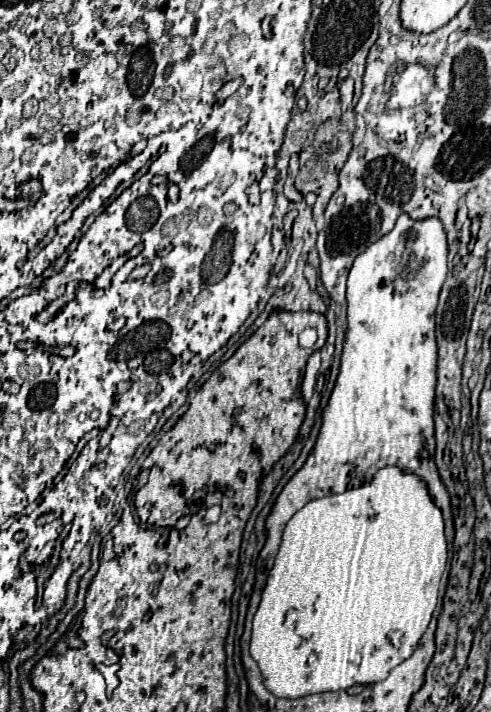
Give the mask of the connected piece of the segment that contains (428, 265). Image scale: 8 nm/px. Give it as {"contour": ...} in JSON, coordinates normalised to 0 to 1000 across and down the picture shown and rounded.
{"contour":[[[815,303],[802,323],[790,331],[778,331],[766,343],[758,343],[745,354],[737,354],[713,385],[709,385],[709,461],[697,494],[697,514],[676,548],[672,565],[656,581],[656,601],[644,618],[635,638],[627,640],[623,652],[591,671],[578,683],[574,694],[566,697],[546,730],[546,758],[530,784],[554,795],[558,781],[574,761],[574,747],[582,733],[619,713],[631,702],[676,697],[705,691],[709,685],[733,683],[741,674],[754,674],[762,663],[782,654],[811,654],[847,666],[855,674],[868,677],[872,691],[888,711],[904,722],[908,733],[908,758],[921,764],[925,756],[925,736],[921,736],[921,716],[916,716],[916,697],[904,685],[884,639],[888,619],[884,614],[884,545],[888,545],[888,508],[892,508],[892,486],[888,486],[888,455],[884,438],[892,430],[896,407],[912,388],[912,343],[908,329],[888,306],[872,309],[839,309],[831,303]]]}

